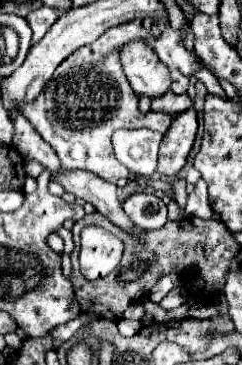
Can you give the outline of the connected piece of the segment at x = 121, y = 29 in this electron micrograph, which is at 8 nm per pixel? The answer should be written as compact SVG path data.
M139 20L129 24L121 24L105 30L93 44L77 48L69 58L65 58L55 70L53 78L43 88L41 96L31 104L23 106L21 114L33 124L33 128L41 134L41 138L57 152L61 166L67 170L87 170L103 180L117 182L119 178L129 178L131 172L117 162L111 136L115 130L135 130L149 128L164 134L170 128L173 116L162 112L143 114L139 110L139 97L135 95L119 62L121 44L129 40L149 40L149 46L158 54L159 59L169 70L180 70L185 76L191 77L199 70L195 56L181 46L181 32L171 28L163 30L159 38L153 38L151 32L145 32Z

